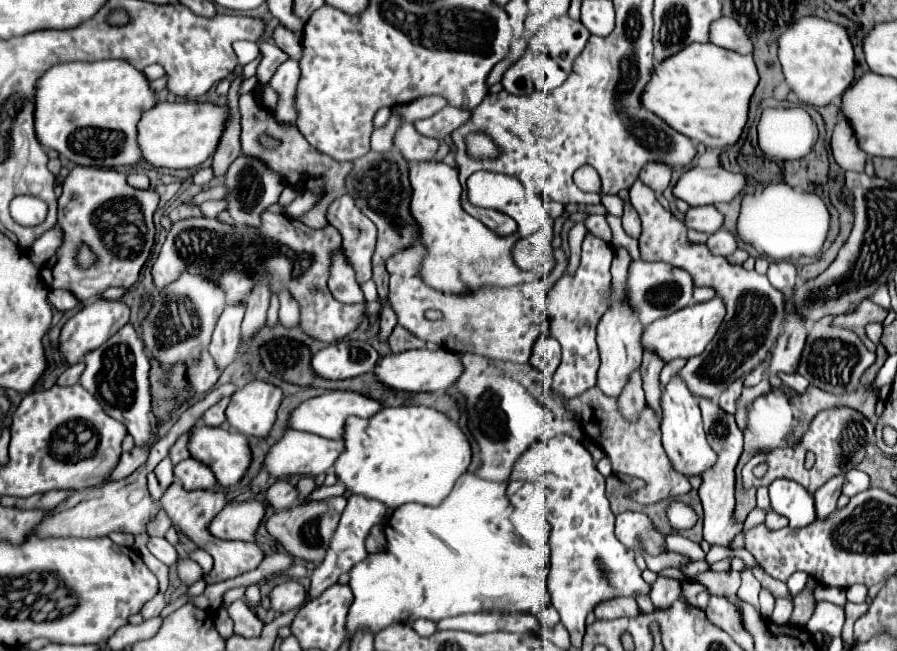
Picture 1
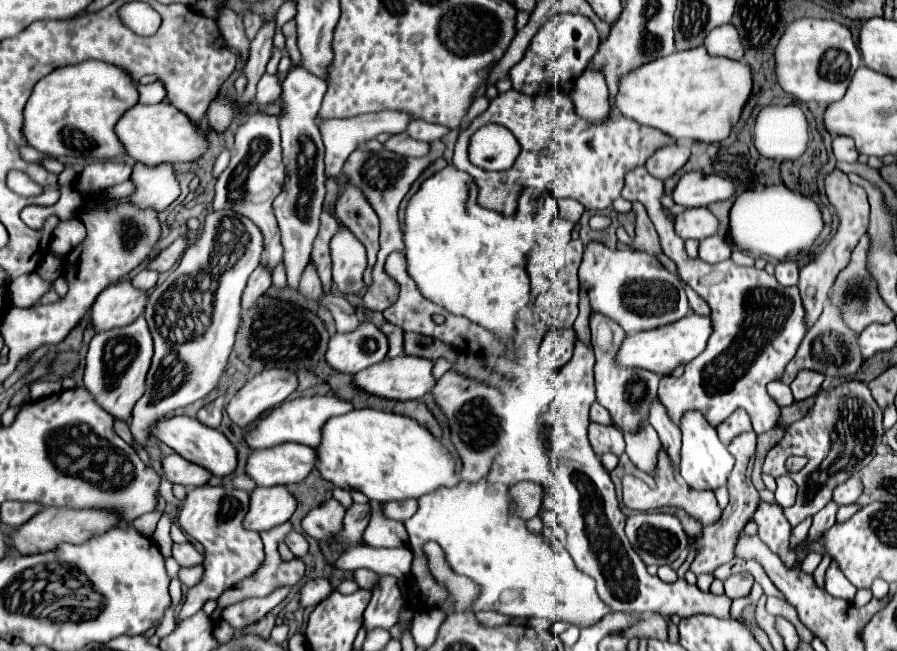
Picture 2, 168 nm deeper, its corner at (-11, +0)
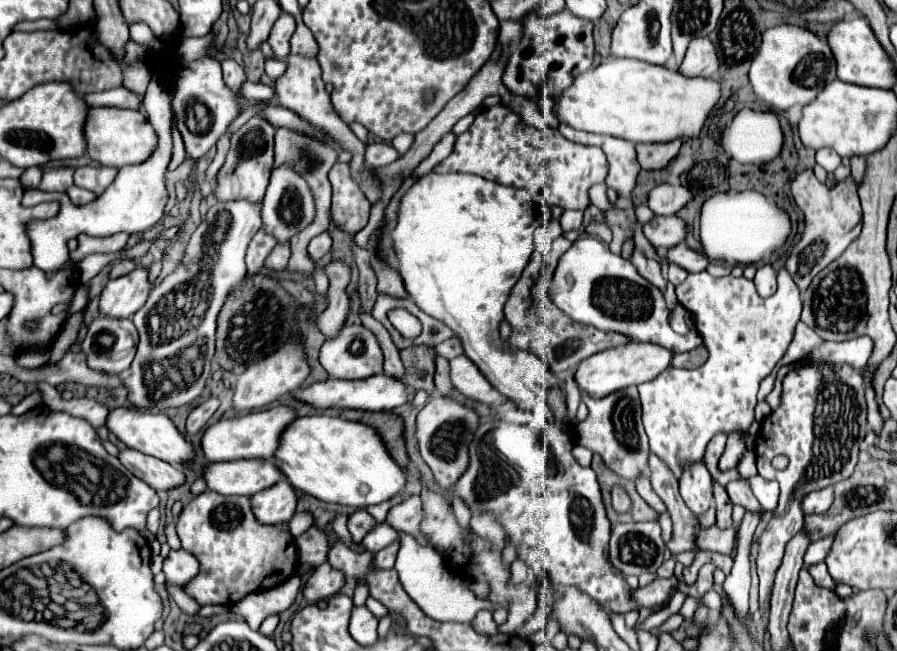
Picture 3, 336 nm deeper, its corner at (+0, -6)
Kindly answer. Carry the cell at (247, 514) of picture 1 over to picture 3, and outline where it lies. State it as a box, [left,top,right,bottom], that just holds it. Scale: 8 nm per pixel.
[250,480,298,524]

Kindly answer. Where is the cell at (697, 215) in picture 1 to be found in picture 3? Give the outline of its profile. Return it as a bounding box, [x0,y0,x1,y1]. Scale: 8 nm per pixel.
[642,216,686,248]

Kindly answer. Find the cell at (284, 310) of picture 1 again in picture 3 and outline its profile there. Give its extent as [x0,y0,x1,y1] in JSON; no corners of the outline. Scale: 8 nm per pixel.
[262,166,314,242]

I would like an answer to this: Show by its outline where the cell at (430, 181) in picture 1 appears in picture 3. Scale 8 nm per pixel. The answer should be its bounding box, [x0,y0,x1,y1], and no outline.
[392,172,548,410]

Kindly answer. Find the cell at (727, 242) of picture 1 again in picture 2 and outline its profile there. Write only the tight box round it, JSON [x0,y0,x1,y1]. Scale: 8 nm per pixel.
[699,234,733,264]

